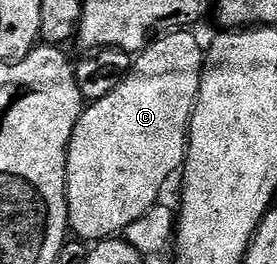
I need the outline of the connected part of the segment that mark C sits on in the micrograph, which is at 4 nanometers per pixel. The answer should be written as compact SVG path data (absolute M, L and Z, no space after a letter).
M171 31L150 42L141 53L133 58L129 72L123 76L119 85L110 95L105 95L99 101L87 104L82 110L82 117L76 123L74 134L70 140L70 148L66 150L66 202L68 203L68 229L75 238L87 243L105 241L108 237L125 234L128 223L136 223L144 211L159 204L162 188L170 176L181 170L186 160L186 143L190 135L190 117L194 114L194 104L202 82L202 67L204 64L204 45L201 45L190 31Z

